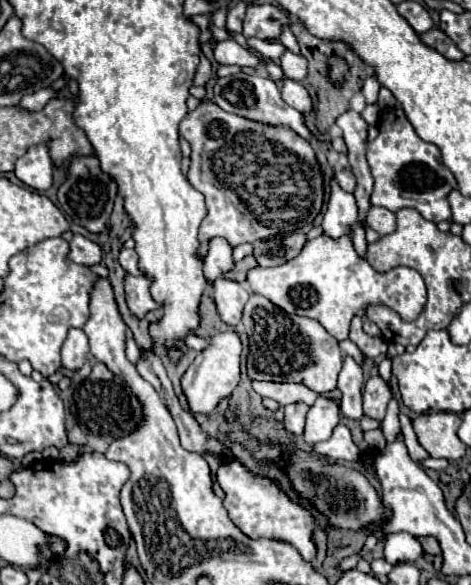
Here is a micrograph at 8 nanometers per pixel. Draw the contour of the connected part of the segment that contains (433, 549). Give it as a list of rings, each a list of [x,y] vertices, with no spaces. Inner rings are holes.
[[[415,537],[419,543],[421,543],[421,547],[423,547],[423,553],[427,553],[427,555],[441,555],[441,545],[437,545],[437,539],[435,537]]]

